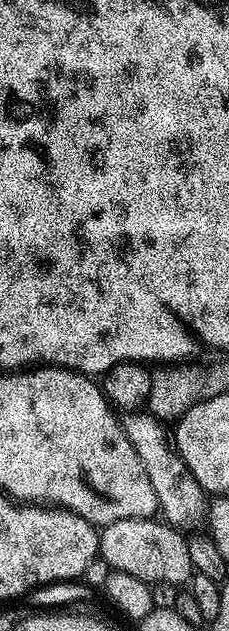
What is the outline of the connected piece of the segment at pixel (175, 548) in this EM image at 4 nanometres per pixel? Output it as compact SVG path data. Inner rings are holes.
M117 519L102 526L98 530L98 535L99 556L105 559L105 563L109 563L112 571L125 571L126 574L136 576L149 586L169 583L179 587L182 586L182 581L192 580L193 568L187 538L176 526L168 525L162 519Z

